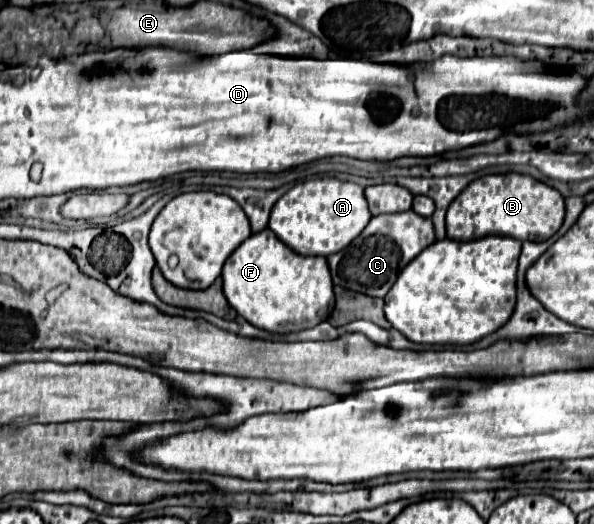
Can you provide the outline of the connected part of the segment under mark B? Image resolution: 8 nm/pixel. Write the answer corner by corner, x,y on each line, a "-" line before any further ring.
506,173
506,175
484,175
472,181
446,213
446,229
450,239
480,239
486,235
508,235
520,241
546,241
552,237
564,221
564,197
536,181
530,175

